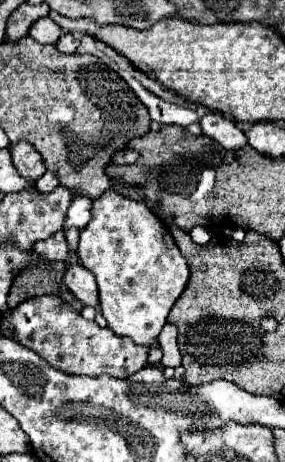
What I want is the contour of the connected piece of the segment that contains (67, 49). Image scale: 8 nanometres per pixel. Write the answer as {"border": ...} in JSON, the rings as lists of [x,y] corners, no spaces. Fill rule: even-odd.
{"border":[[[63,34],[59,40],[57,40],[57,50],[63,52],[63,54],[73,54],[75,48],[79,46],[79,38],[77,34]]]}

